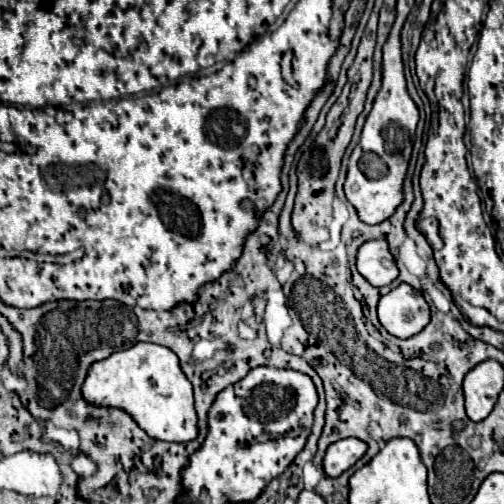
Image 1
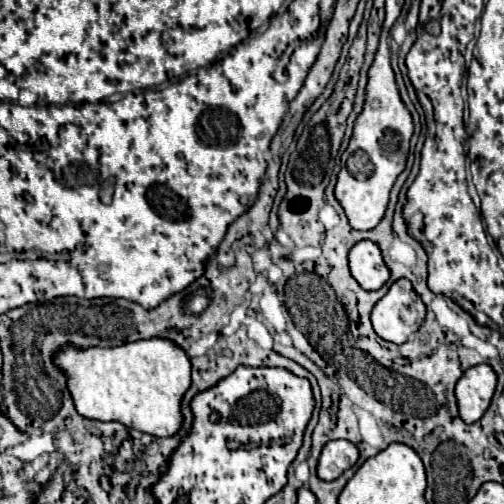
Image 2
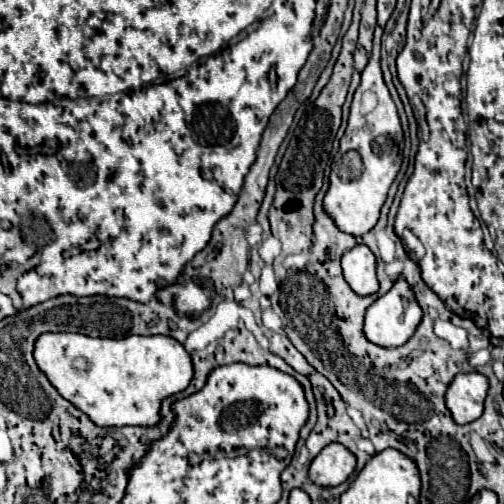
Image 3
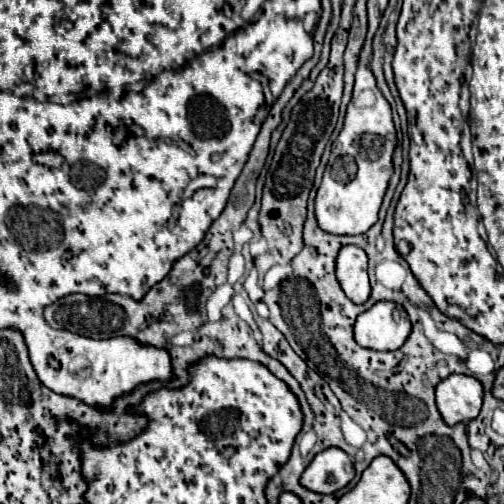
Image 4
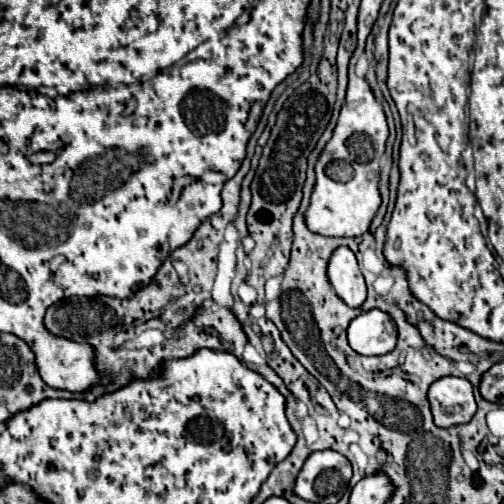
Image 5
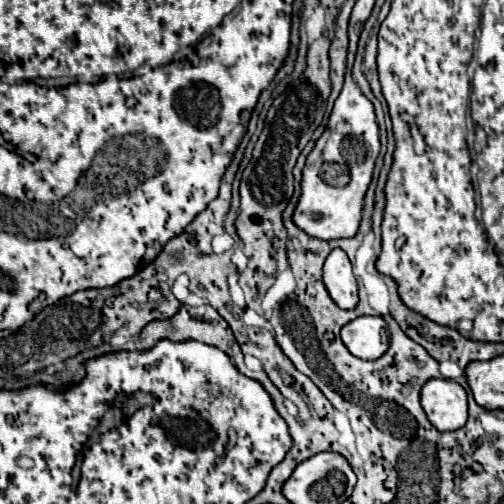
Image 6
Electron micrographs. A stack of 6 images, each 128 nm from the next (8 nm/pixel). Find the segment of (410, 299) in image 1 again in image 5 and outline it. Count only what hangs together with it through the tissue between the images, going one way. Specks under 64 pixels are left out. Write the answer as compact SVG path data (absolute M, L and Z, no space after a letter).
M382 310L362 312L348 326L348 344L362 356L388 354L390 350L394 350L396 340L396 324Z

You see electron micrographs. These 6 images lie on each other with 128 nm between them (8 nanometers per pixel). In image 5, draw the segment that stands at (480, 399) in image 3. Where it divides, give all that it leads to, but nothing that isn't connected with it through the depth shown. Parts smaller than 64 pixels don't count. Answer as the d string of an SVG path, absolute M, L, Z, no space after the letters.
M446 376L432 382L428 390L428 402L434 424L440 428L466 424L476 412L474 390L466 378Z

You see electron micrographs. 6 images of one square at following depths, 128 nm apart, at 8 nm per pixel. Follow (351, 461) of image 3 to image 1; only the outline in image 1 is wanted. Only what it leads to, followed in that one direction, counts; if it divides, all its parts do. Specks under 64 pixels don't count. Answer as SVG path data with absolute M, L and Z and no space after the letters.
M344 438L328 446L322 468L326 476L338 478L342 472L346 472L350 466L354 466L366 452L366 444L356 438Z

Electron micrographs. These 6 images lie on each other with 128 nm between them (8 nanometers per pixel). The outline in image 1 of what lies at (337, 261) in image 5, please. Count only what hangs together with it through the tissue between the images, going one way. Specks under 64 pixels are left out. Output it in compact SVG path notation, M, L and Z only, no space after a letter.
M386 240L364 242L356 254L356 268L376 288L390 284L398 276L398 266Z

